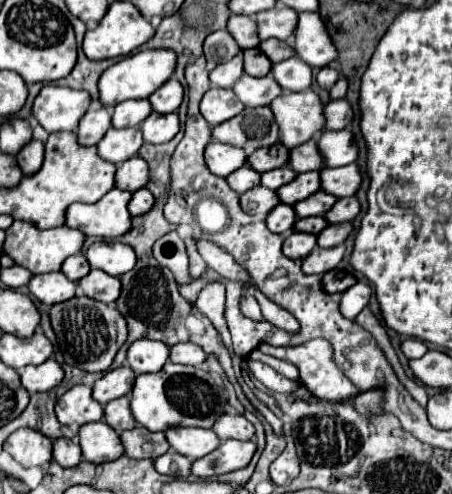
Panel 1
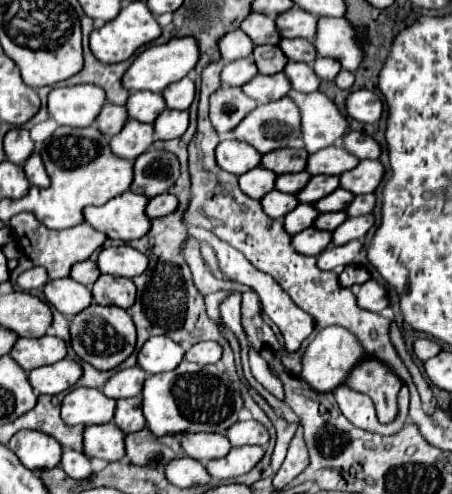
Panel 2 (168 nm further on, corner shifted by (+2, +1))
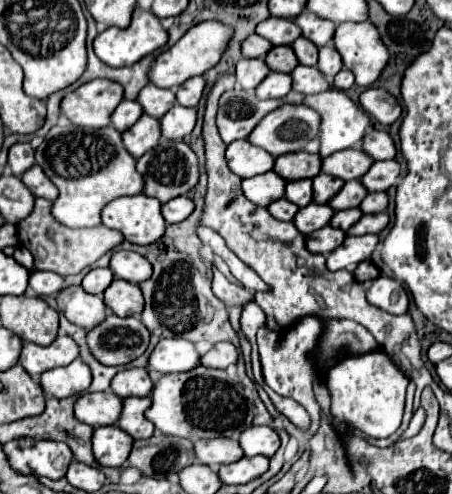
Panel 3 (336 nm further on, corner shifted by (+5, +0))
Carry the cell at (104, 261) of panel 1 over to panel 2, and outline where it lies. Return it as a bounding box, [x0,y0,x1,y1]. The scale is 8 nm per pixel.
[97,246,149,278]

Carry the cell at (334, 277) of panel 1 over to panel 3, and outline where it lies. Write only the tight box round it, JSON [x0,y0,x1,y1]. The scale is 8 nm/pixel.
[354,261,380,283]

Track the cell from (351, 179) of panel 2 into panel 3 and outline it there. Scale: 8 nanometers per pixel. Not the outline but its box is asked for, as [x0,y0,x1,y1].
[358,161,400,191]

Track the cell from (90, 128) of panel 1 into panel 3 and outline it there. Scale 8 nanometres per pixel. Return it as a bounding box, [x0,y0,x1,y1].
[110,101,142,131]

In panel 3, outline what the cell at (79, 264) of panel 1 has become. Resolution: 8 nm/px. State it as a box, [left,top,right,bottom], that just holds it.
[82,269,114,295]

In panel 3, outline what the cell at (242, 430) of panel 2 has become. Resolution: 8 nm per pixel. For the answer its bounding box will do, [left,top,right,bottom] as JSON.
[238,425,280,457]

